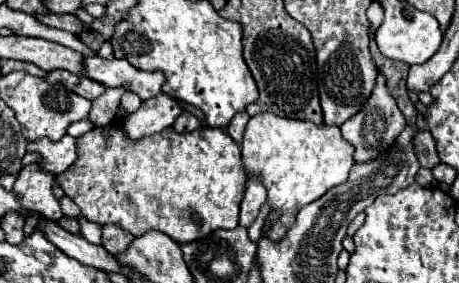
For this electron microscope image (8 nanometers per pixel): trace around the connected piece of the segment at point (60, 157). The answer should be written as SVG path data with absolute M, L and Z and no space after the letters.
M62 137L60 141L50 141L50 139L42 139L42 141L36 141L36 143L28 143L28 151L36 151L42 155L42 161L40 161L40 167L58 175L58 173L64 173L66 169L72 167L72 163L76 161L78 157L78 151L76 151L76 137Z

